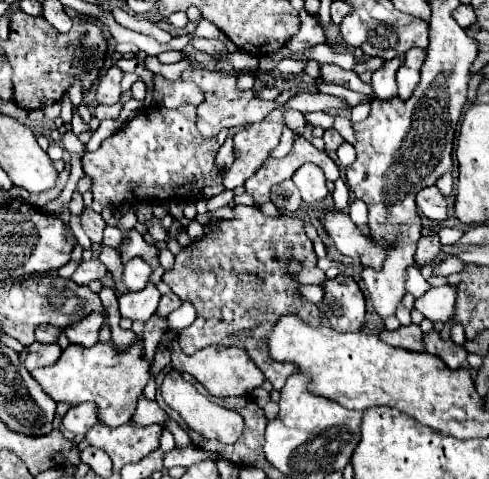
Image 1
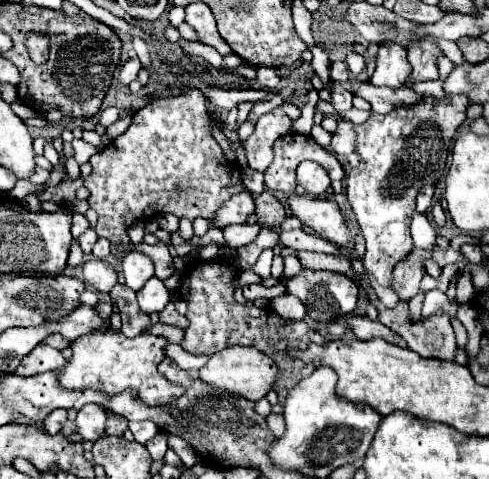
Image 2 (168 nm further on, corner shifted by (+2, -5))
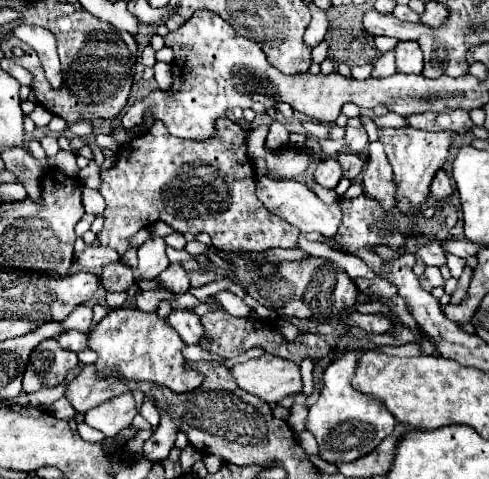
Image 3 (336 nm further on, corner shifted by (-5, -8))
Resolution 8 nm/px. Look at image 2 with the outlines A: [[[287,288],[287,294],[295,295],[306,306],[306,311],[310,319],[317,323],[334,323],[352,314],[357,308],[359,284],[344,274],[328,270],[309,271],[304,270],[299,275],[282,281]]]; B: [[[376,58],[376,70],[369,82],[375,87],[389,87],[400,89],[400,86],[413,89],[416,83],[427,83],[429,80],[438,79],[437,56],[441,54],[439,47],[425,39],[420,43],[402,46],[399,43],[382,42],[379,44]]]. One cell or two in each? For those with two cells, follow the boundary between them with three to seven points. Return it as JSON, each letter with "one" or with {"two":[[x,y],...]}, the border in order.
{"A":"one","B":{"two":[[406,47],[406,60],[410,66],[410,72],[405,79],[405,85]]}}

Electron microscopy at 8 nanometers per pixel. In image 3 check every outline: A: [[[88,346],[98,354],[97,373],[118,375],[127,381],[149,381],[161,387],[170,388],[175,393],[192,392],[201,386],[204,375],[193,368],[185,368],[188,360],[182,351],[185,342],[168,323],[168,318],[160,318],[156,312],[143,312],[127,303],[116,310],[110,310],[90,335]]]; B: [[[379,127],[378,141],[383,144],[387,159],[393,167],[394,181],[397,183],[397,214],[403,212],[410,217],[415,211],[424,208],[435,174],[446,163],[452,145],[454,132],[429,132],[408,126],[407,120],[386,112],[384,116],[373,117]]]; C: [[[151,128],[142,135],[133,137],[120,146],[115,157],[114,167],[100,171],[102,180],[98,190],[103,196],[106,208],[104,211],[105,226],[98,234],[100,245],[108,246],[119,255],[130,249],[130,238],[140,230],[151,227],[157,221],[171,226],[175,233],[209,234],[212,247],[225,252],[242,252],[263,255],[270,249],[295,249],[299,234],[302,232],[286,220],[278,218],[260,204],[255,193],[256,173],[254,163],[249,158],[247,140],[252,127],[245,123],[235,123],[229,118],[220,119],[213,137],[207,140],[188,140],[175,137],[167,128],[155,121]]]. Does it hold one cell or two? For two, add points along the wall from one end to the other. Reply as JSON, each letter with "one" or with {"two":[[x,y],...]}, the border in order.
{"A":"one","B":{"two":[[408,126],[398,128],[381,127],[379,129]]},"C":"one"}

